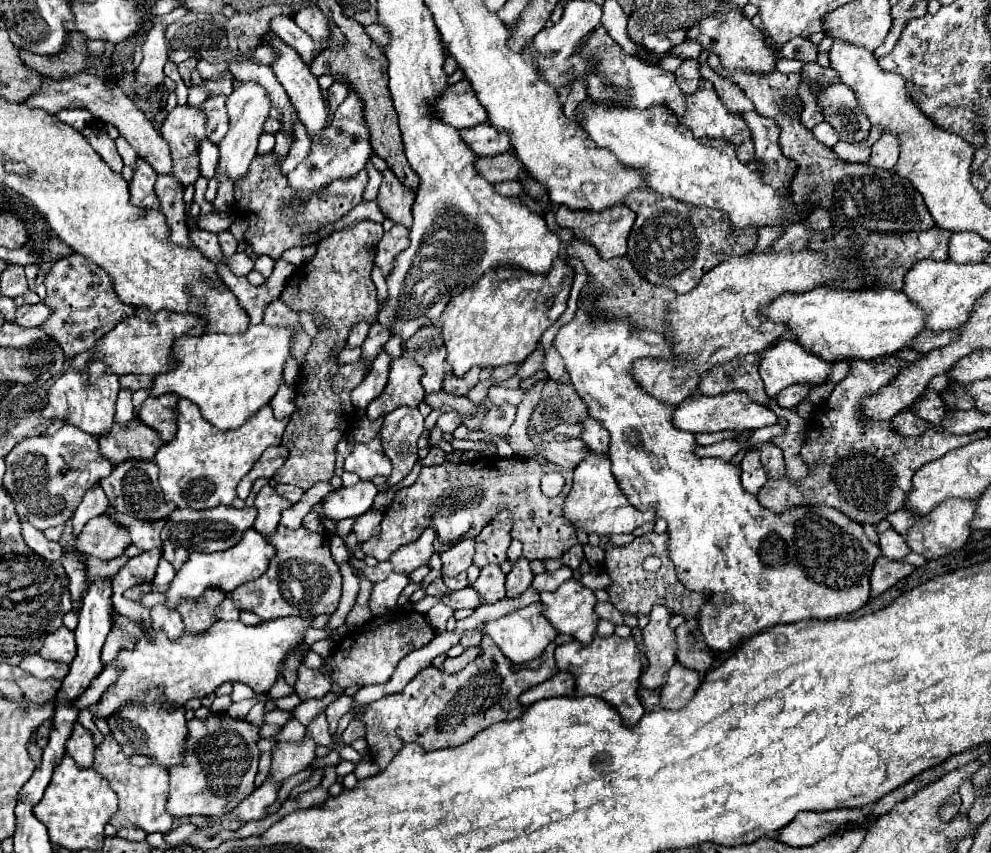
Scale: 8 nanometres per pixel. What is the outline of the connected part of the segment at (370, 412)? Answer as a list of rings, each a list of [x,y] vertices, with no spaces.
[[[405,355],[399,357],[397,361],[391,361],[389,383],[385,391],[367,407],[367,417],[375,421],[377,417],[387,415],[401,405],[419,407],[419,403],[425,397],[425,391],[419,383],[421,375],[423,375],[423,369]]]

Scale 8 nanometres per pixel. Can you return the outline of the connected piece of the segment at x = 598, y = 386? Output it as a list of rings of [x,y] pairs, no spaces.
[[[583,303],[583,307],[577,309],[575,319],[559,329],[553,345],[565,361],[571,383],[587,403],[589,415],[599,419],[611,435],[611,471],[621,491],[639,511],[655,507],[657,517],[667,521],[667,553],[675,565],[679,581],[687,589],[707,595],[707,603],[703,603],[697,615],[705,643],[713,651],[733,651],[743,641],[777,623],[835,619],[861,609],[869,599],[869,575],[873,563],[881,555],[879,545],[867,539],[863,527],[831,507],[793,507],[775,515],[769,509],[763,509],[757,497],[739,485],[739,467],[719,457],[697,457],[693,453],[695,435],[675,429],[671,423],[675,407],[645,393],[631,377],[633,361],[641,357],[671,357],[663,335],[653,331],[633,331],[625,321],[589,319],[585,313],[587,307],[589,303]]]

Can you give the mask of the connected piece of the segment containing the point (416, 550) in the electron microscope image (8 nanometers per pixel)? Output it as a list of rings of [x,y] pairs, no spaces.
[[[429,527],[417,541],[413,541],[411,545],[399,547],[389,559],[389,563],[393,565],[393,571],[411,573],[413,569],[425,565],[433,555],[433,539],[435,539],[435,531]]]

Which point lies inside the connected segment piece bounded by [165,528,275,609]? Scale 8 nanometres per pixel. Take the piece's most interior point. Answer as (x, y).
(248, 560)

